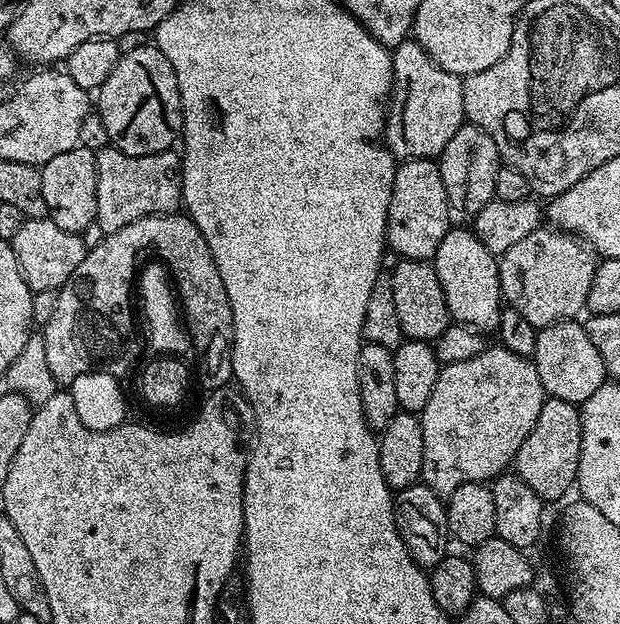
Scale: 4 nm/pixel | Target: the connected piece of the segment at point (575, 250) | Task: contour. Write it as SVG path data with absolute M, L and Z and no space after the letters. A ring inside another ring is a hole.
M549 225L537 227L498 259L498 276L505 306L516 309L516 313L521 313L539 329L551 327L554 323L577 320L578 314L586 311L588 288L592 285L595 266L596 256L583 240Z

